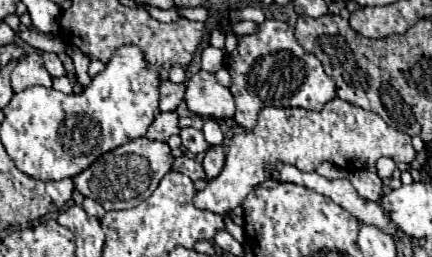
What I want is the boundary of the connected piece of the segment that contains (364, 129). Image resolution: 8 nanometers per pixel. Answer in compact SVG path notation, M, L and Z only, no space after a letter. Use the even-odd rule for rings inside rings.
M340 97L328 101L318 113L306 109L266 107L258 115L256 129L232 137L222 173L208 181L206 189L196 193L194 205L212 213L230 213L252 189L256 189L256 185L270 179L270 161L286 161L302 171L316 171L322 161L330 161L346 171L360 167L376 171L376 161L380 157L392 157L396 163L410 163L416 157L416 151L410 143L410 135L392 129L372 111L342 101Z

